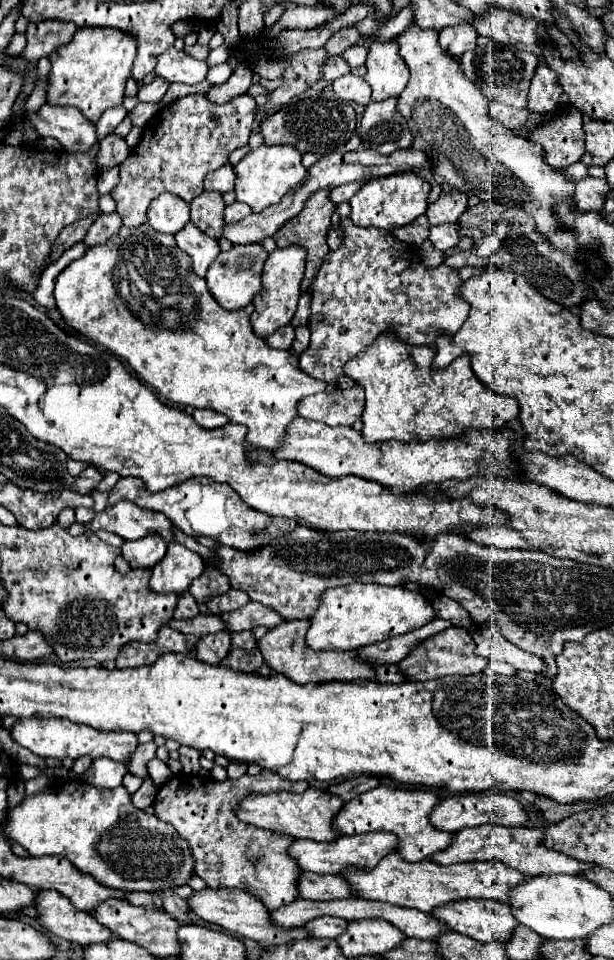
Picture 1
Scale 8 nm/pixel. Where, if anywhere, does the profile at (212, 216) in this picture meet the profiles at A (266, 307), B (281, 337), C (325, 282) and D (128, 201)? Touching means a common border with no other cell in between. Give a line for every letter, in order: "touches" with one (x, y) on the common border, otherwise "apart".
A: apart
B: apart
C: apart
D: touches (197, 195)

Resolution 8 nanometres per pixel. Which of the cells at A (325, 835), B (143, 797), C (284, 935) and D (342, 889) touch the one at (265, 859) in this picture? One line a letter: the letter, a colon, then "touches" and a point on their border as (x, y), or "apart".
A: touches (262, 827)
B: touches (155, 796)
C: touches (245, 891)
D: touches (297, 884)

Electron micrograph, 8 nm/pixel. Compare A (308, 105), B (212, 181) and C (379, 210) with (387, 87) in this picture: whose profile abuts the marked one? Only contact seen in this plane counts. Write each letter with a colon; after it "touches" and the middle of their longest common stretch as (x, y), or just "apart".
A: apart
B: apart
C: apart

